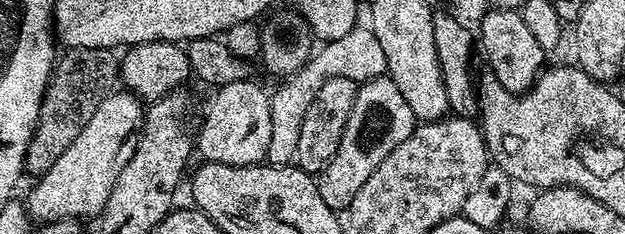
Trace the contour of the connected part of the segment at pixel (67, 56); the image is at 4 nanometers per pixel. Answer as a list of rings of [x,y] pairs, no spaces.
[[[69,47],[57,58],[32,140],[26,149],[24,169],[29,176],[45,175],[50,165],[54,165],[54,161],[58,161],[58,157],[70,149],[74,137],[86,129],[86,121],[94,117],[94,109],[98,109],[104,98],[112,94],[118,83],[116,54],[115,50],[106,47]]]

